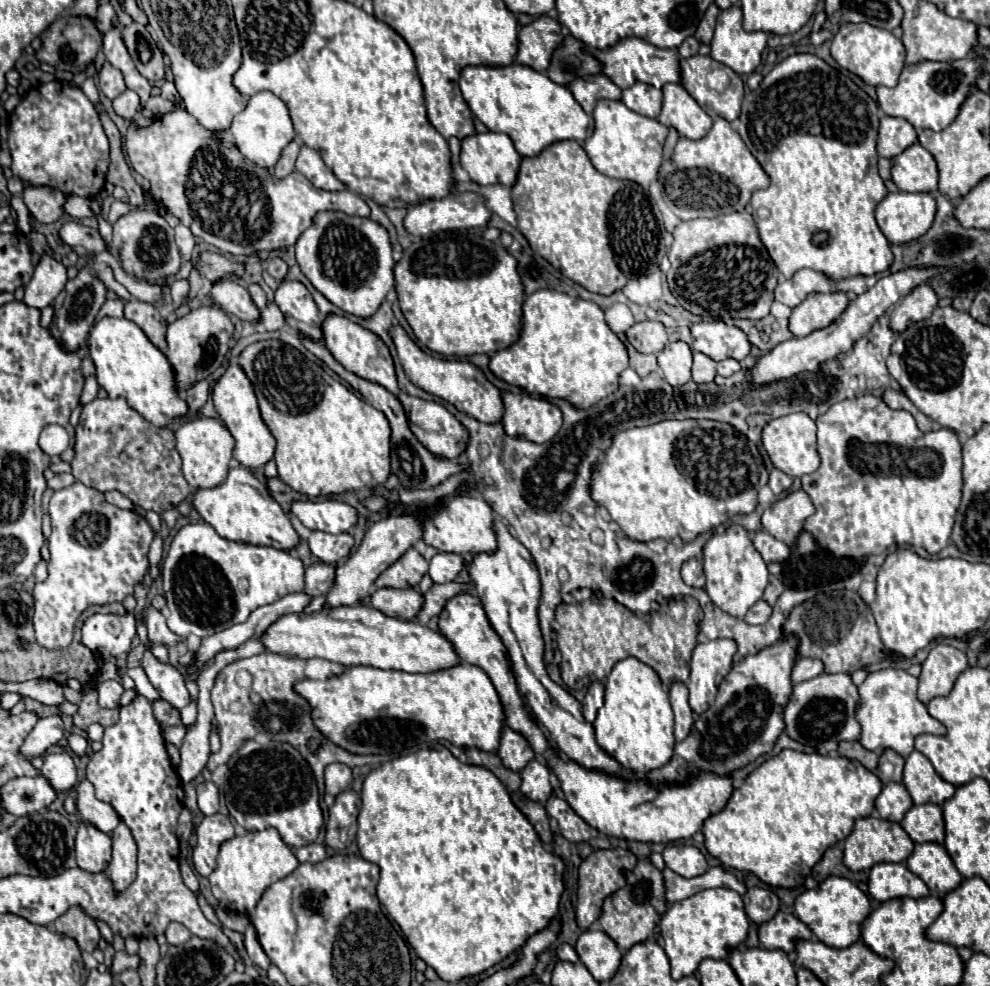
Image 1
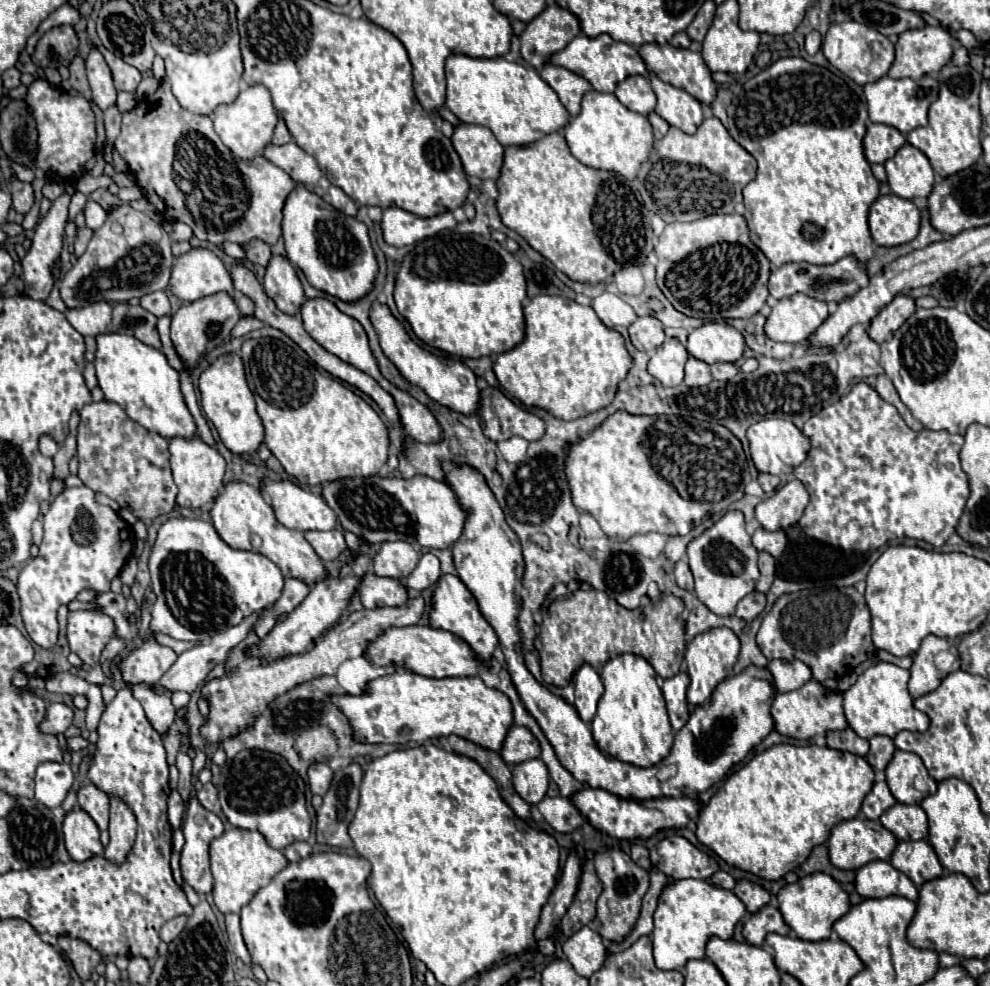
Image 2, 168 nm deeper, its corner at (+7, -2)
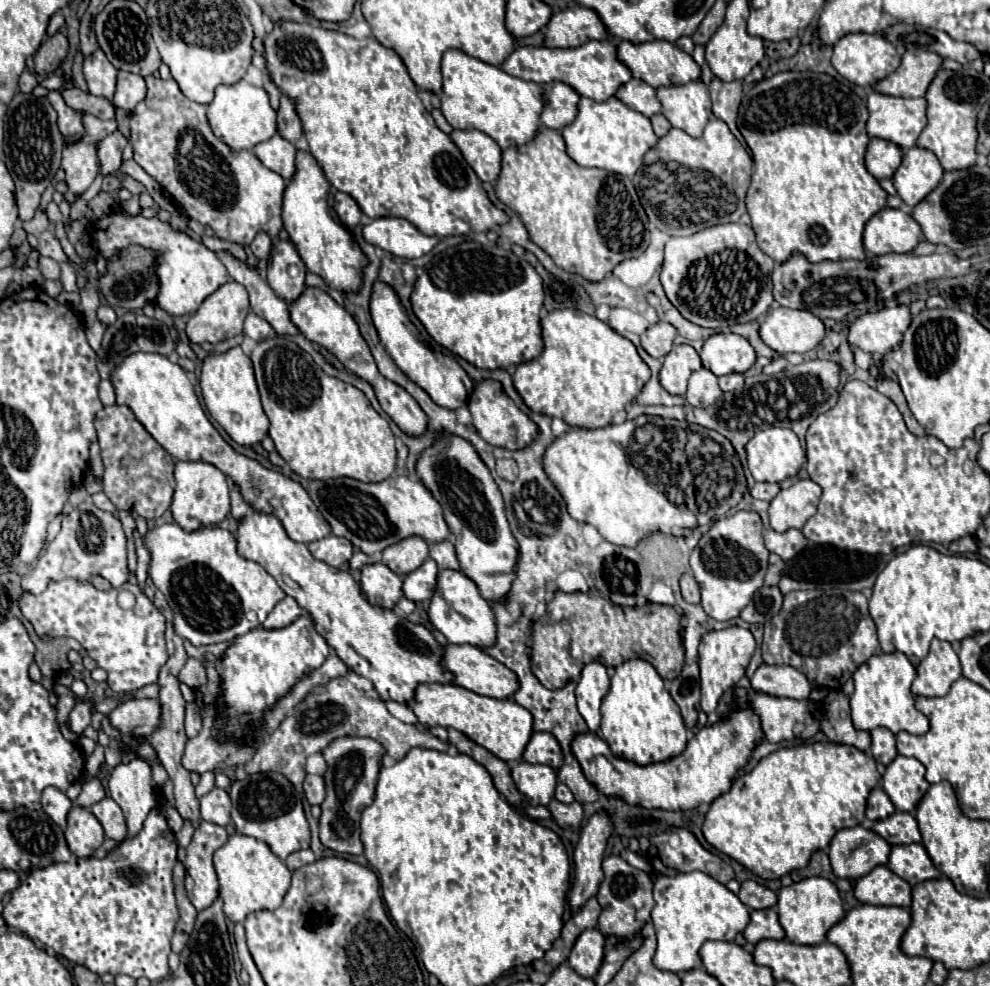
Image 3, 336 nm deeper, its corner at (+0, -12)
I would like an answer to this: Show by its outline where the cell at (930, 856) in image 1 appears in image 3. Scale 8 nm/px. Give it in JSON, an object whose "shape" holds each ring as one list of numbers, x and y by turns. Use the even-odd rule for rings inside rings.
{"shape":[[908,844,908,846,894,846,888,868,904,878,910,886,916,886,924,880,940,878,940,872,932,864,926,848,922,844]]}

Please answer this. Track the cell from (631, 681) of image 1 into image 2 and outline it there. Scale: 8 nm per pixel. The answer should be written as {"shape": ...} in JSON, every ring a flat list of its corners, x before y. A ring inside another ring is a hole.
{"shape":[[619,654,601,668,601,680,605,694,599,700,597,714,591,722,597,746,605,754,635,766,659,764,673,746,673,730,661,688,655,682,653,666,641,656]]}

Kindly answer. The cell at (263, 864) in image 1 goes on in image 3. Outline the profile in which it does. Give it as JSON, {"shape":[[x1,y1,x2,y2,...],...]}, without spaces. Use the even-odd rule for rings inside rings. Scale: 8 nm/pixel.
{"shape":[[234,834,228,842,216,850,214,868,220,880,220,896,224,900,224,914,232,922,244,922,248,914,258,910,276,910,284,892,290,888,290,870,286,864,270,850,266,842,256,838]]}

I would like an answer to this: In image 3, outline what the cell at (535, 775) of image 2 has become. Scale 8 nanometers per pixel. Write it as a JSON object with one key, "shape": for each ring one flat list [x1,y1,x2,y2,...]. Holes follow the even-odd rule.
{"shape":[[520,762,512,768,512,778,530,806,548,806,554,798,556,772,550,766]]}

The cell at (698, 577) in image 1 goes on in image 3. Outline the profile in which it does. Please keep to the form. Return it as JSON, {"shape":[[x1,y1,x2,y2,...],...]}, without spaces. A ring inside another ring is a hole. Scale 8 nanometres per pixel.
{"shape":[[684,574,680,578,680,588,682,588,682,596,684,596,686,602,700,604,700,588,698,588,698,584,696,584,692,574]]}

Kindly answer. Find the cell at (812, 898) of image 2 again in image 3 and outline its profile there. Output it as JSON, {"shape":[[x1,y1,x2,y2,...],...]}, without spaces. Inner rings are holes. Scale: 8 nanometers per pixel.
{"shape":[[806,878,798,884,792,884,788,888,782,888,778,894,778,918,786,932,786,938,794,944,806,944,816,946,826,940,828,930,838,924,844,918,842,898,838,894,838,888,826,880,826,878]]}

